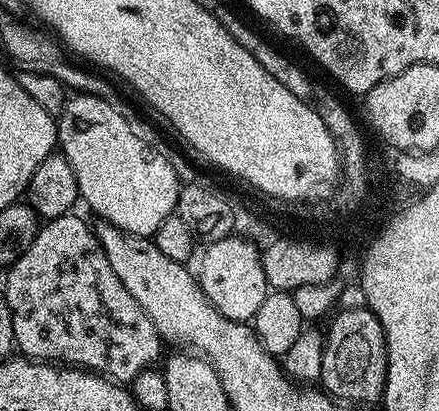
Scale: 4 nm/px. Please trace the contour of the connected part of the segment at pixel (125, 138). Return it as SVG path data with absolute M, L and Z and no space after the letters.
M94 94L66 97L65 107L55 118L57 146L75 172L80 201L86 202L100 221L149 238L176 211L183 183L172 168L170 155L160 154L156 145L136 135L132 121L115 107Z

